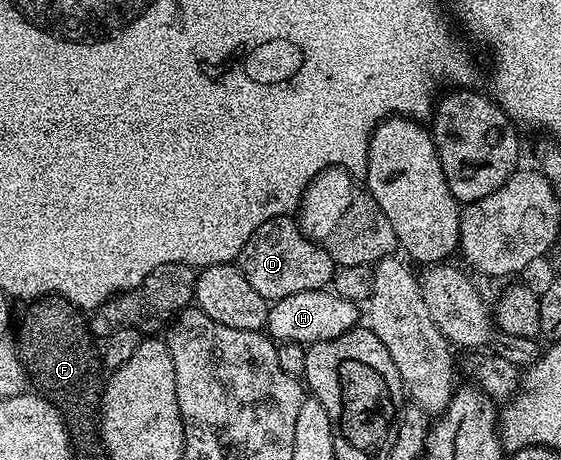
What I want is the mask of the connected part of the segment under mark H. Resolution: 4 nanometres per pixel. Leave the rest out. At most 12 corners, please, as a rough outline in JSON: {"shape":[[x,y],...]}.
{"shape":[[333,290],[274,301],[266,335],[310,346],[341,338],[361,308]]}

